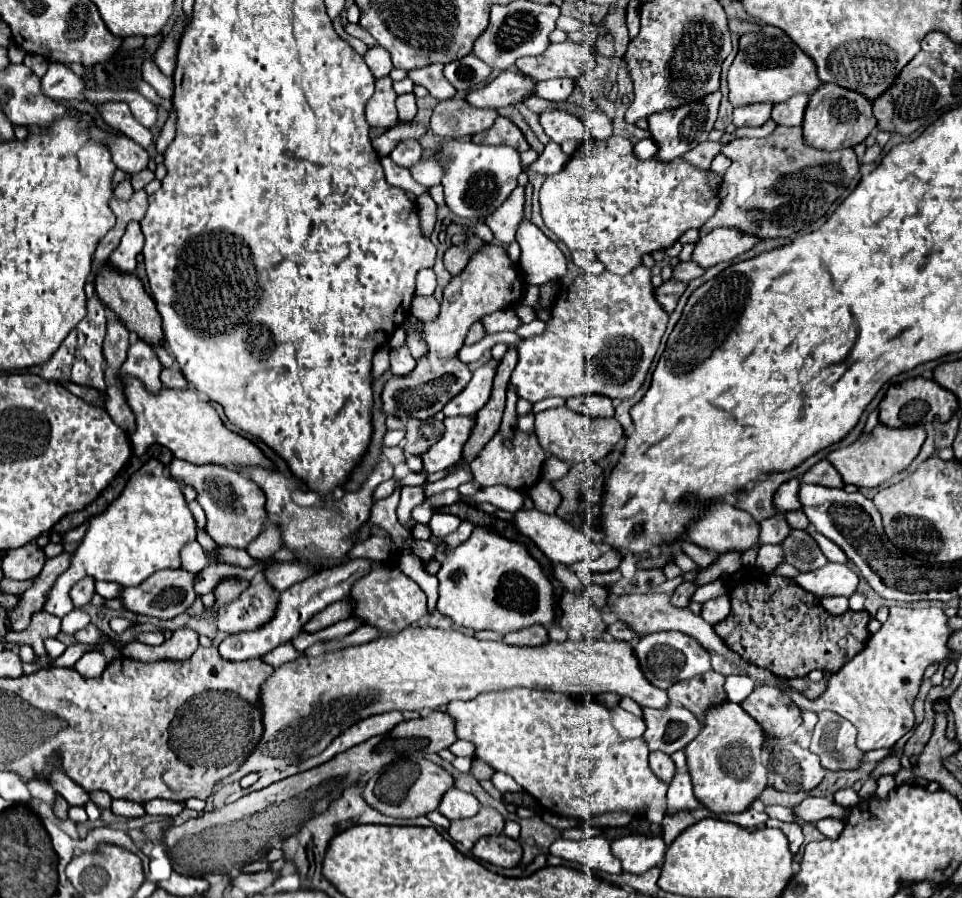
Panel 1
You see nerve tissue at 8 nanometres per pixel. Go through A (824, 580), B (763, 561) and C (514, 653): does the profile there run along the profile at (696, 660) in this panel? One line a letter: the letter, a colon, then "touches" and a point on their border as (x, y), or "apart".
A: apart
B: apart
C: touches (642, 670)

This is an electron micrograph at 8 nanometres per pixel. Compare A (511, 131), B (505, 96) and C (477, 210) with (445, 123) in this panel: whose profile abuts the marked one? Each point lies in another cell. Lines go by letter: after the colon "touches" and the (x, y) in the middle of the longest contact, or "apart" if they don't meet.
A: touches (483, 130)
B: touches (479, 108)
C: touches (456, 138)

